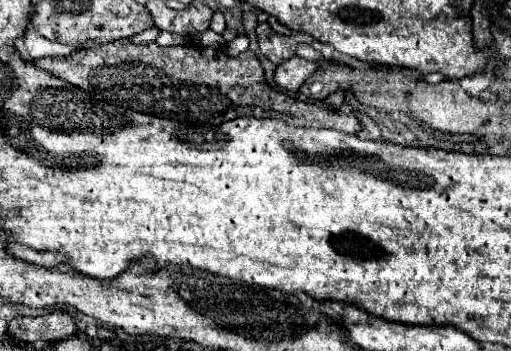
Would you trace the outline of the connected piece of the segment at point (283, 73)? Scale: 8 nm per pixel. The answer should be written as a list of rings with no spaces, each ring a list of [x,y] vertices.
[[[293,57],[285,63],[281,63],[277,67],[277,73],[275,73],[275,81],[281,89],[289,89],[289,91],[297,91],[311,75],[315,75],[323,65],[319,63],[311,63],[311,61],[305,61],[301,57]]]

